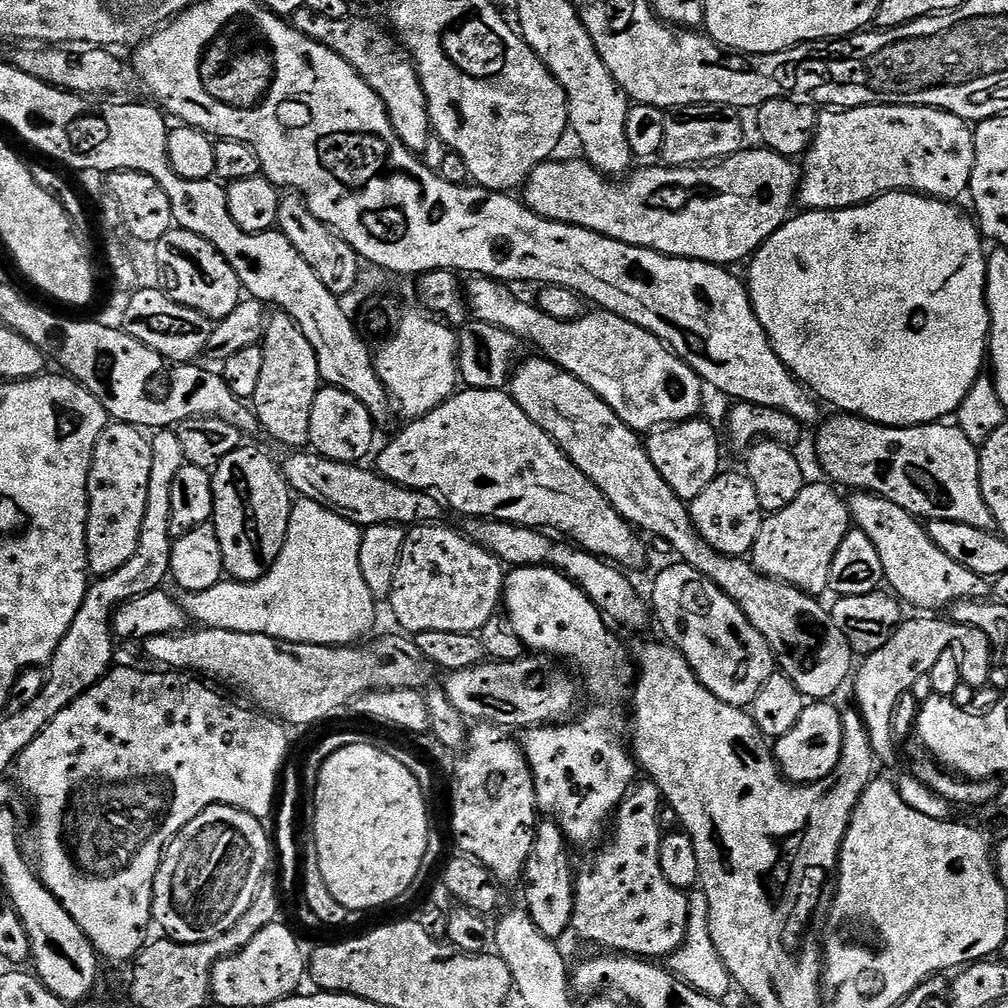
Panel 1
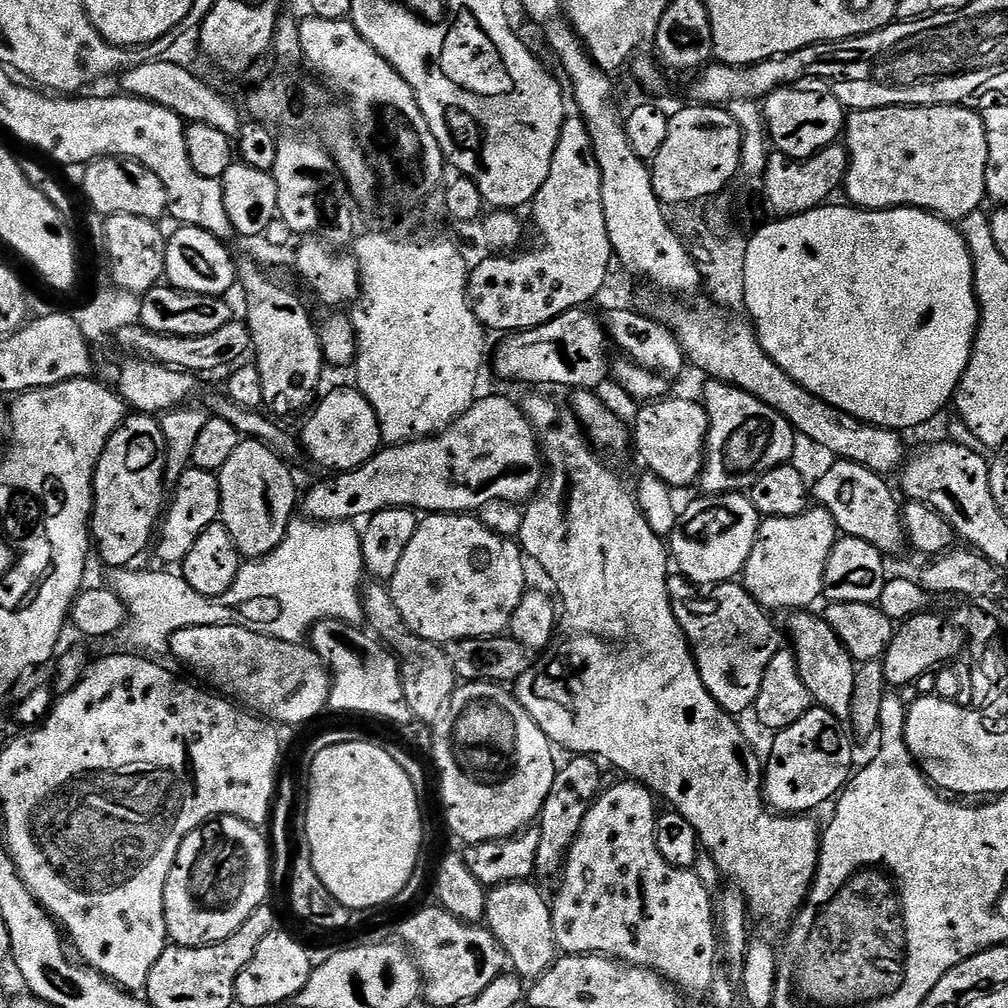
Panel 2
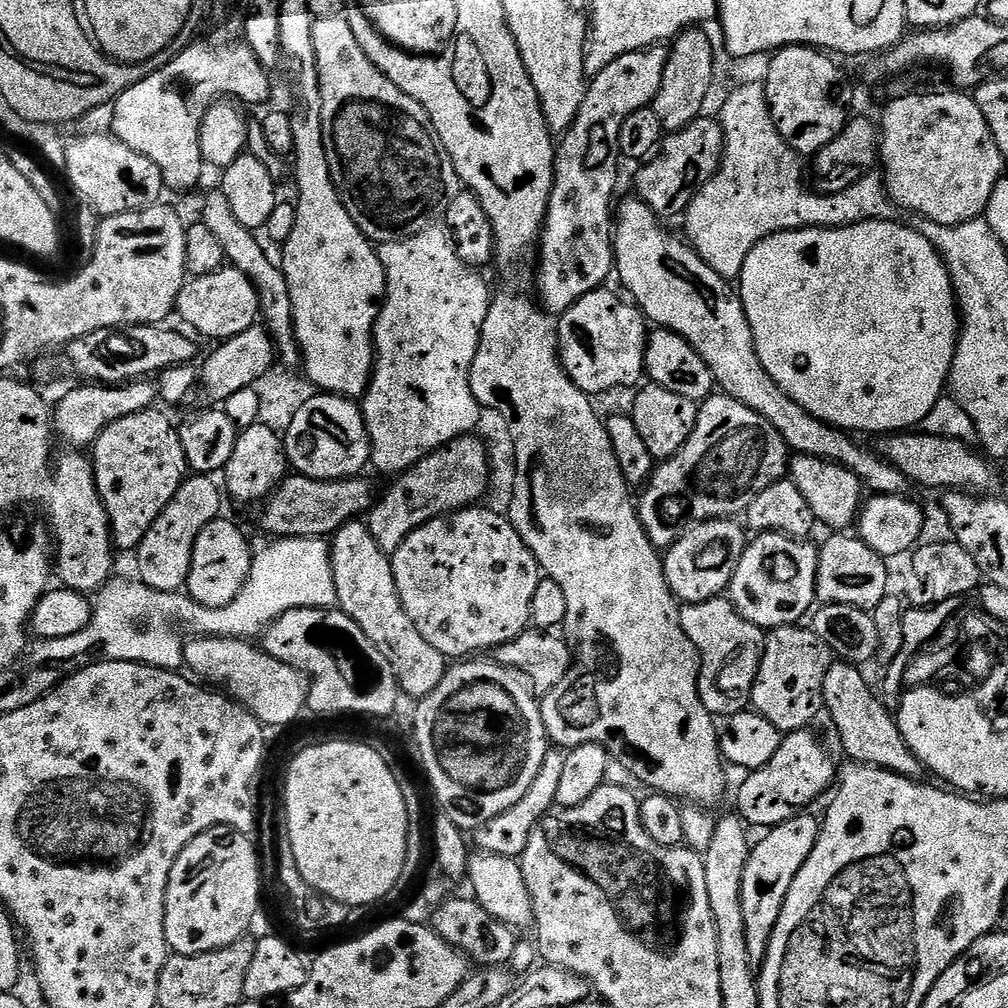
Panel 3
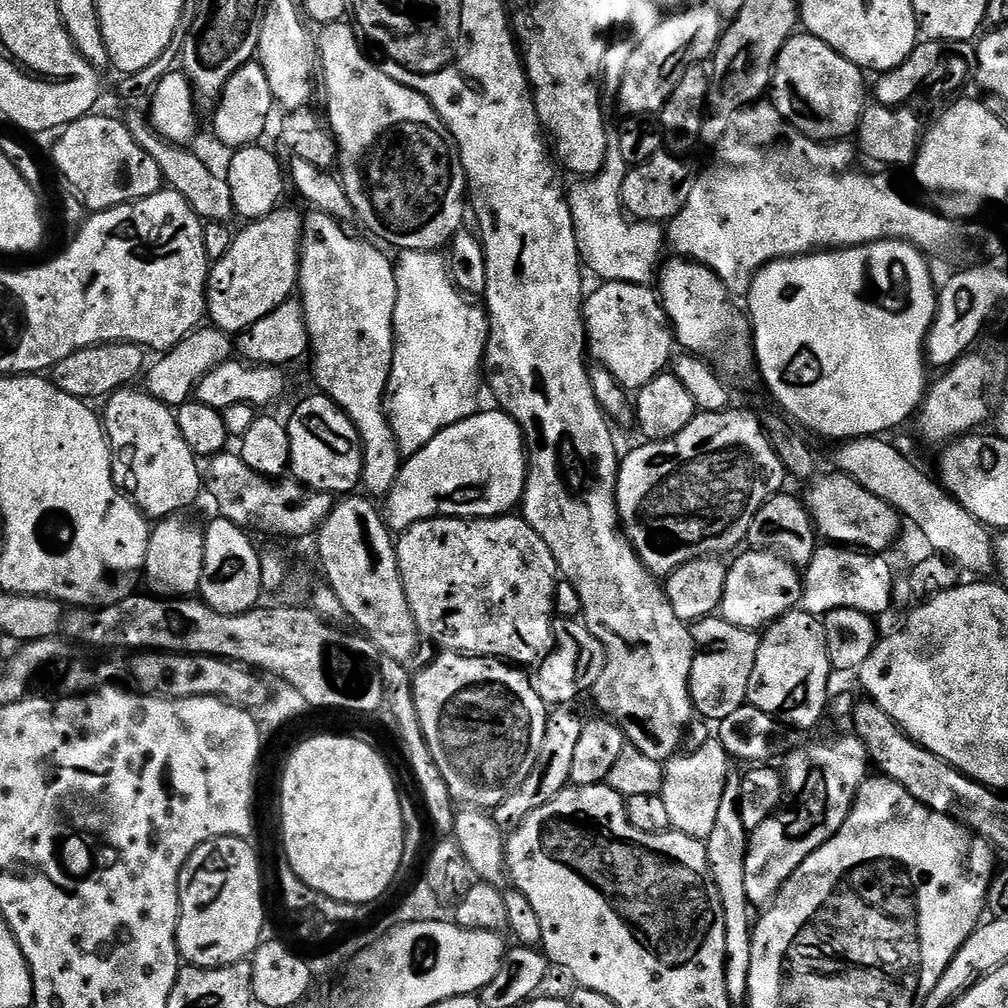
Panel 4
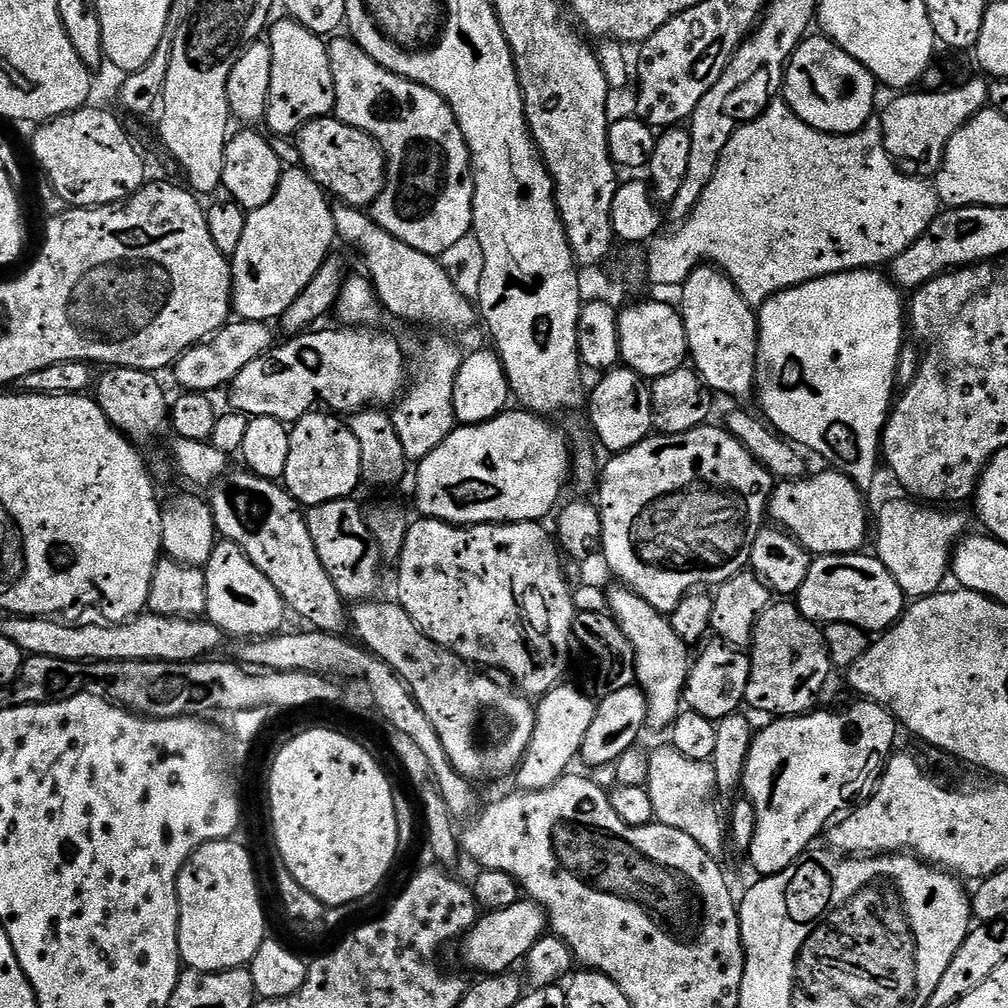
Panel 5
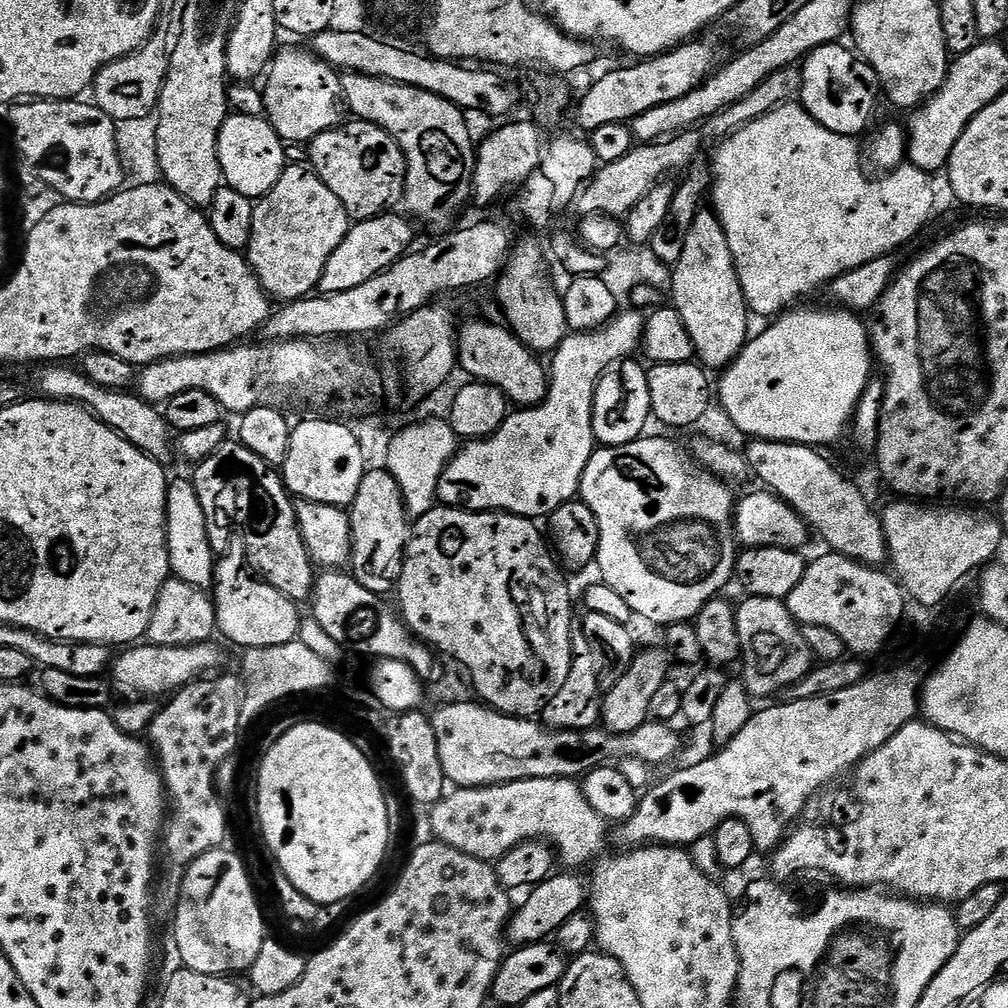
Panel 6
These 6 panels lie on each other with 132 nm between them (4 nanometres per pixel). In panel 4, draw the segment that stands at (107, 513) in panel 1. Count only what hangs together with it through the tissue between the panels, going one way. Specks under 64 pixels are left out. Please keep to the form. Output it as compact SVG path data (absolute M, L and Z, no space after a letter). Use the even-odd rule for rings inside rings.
M125 386L107 397L108 409L102 412L108 444L112 447L112 477L117 489L123 490L133 504L153 521L177 515L202 496L202 468L198 457L178 430L175 411L146 390L135 392Z

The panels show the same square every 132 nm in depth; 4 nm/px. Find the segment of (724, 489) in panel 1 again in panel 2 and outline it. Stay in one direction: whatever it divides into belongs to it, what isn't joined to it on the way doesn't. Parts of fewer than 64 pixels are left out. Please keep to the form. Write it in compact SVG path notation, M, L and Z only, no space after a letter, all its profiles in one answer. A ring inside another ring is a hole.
M717 492L715 494L701 495L701 500L696 500L688 509L679 513L679 525L673 530L670 537L670 556L678 567L679 575L684 576L691 582L691 584L699 584L701 586L711 586L713 584L723 584L725 582L732 582L743 573L746 562L750 558L750 550L754 550L754 542L758 538L758 530L760 529L760 521L762 519L760 511L752 504L751 495L743 492Z

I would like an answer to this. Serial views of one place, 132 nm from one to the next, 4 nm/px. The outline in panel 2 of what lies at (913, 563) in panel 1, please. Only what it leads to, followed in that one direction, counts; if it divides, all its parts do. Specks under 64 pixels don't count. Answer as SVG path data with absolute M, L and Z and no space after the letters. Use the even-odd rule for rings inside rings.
M836 460L814 484L814 496L819 507L824 508L834 518L837 529L844 536L853 536L870 542L882 554L900 552L906 548L904 518L901 501L896 501L889 481L876 472L866 470L849 460Z

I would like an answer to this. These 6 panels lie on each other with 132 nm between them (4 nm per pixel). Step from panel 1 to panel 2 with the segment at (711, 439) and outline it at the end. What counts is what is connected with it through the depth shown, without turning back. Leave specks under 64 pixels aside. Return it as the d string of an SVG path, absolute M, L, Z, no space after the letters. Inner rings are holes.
M672 394L667 398L653 400L645 403L635 413L634 423L630 428L630 440L634 445L634 452L636 448L641 462L645 464L644 468L649 473L656 475L672 490L688 488L699 481L704 470L704 448L708 444L708 410L699 399L687 400L684 396Z

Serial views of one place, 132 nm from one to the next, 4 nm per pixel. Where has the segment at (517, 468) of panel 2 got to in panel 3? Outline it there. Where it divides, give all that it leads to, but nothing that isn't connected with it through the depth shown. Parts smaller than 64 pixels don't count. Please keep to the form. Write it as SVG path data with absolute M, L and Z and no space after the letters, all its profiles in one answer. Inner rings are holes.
M299 474L289 475L281 480L279 488L268 497L263 505L264 513L260 524L276 538L293 536L315 536L328 538L339 530L343 524L363 517L371 509L374 495L368 489L364 478L346 480L315 480Z

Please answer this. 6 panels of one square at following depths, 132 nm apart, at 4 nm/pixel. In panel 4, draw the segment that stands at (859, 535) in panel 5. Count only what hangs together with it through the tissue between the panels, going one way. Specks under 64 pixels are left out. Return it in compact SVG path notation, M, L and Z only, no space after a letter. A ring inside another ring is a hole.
M829 471L829 476L817 475L807 485L806 507L812 515L817 533L824 536L825 541L849 550L863 550L868 554L884 554L887 548L901 539L902 517L894 511L882 498L874 498L870 490L858 486L854 478L845 476L843 472Z

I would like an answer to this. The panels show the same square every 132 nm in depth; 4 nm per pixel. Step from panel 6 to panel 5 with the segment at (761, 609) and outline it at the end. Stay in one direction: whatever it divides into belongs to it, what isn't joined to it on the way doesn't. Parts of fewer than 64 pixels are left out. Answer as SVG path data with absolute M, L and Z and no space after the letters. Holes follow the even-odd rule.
M769 603L752 634L752 669L744 704L756 712L769 712L772 718L803 716L817 707L816 695L834 672L834 665L828 657L823 631L807 620L795 603L780 603L784 604Z

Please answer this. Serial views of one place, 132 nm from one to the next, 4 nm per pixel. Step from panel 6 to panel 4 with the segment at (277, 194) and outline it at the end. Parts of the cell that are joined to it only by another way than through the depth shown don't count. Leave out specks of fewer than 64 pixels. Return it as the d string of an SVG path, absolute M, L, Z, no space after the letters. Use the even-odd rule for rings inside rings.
M278 206L261 220L245 223L245 228L233 235L230 250L211 265L206 316L220 331L229 334L246 331L297 291L304 216L296 208L284 207Z

